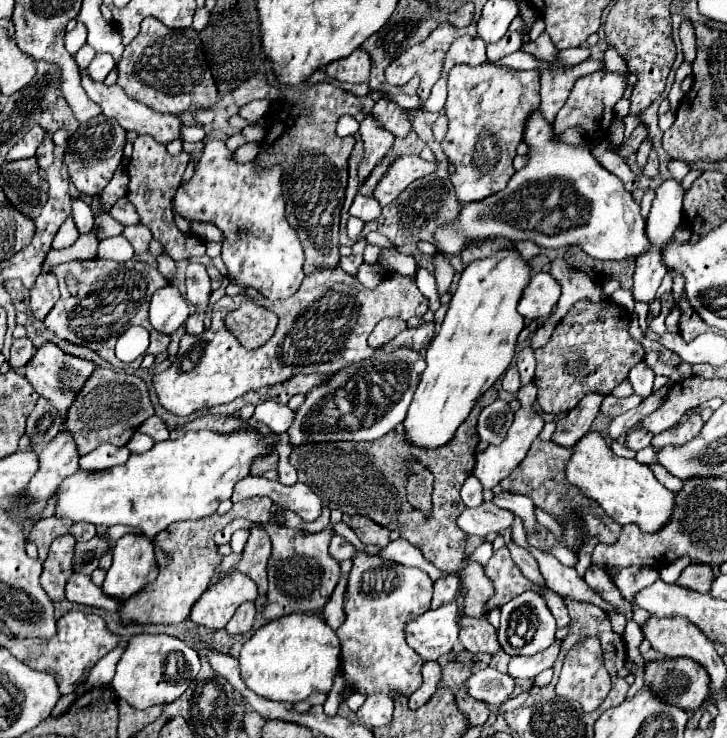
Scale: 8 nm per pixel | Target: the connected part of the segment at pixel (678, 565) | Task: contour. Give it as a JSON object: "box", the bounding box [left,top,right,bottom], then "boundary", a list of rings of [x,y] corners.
{"box":[660,557,698,583],"boundary":[[[680,557],[680,561],[676,561],[676,563],[672,561],[670,565],[662,567],[662,569],[660,569],[660,577],[662,577],[666,583],[676,583],[678,575],[682,573],[682,569],[688,567],[688,565],[692,565],[692,563],[698,563],[698,561],[692,561],[690,557]]]}

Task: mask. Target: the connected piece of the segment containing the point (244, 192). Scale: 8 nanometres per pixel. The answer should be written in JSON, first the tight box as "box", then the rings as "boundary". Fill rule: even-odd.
{"box":[172,139,304,301],"boundary":[[[210,139],[204,143],[194,177],[178,187],[172,211],[186,221],[212,223],[222,231],[222,261],[230,281],[252,287],[270,301],[286,299],[300,289],[304,249],[286,221],[280,167],[258,167],[256,161],[236,163],[222,139]]]}

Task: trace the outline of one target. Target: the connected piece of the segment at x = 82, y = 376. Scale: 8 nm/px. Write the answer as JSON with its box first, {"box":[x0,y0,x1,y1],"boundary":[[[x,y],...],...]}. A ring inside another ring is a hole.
{"box":[26,343,96,419],"boundary":[[[46,343],[42,345],[34,357],[30,359],[30,363],[26,365],[26,379],[30,381],[30,385],[34,387],[34,391],[46,399],[52,401],[52,405],[60,411],[62,419],[66,417],[66,411],[68,407],[72,405],[72,401],[76,399],[78,391],[82,389],[80,385],[84,385],[88,381],[88,377],[92,375],[92,371],[96,369],[94,363],[90,361],[84,361],[80,357],[72,357],[72,355],[66,355],[62,353],[56,345],[52,343]]]}

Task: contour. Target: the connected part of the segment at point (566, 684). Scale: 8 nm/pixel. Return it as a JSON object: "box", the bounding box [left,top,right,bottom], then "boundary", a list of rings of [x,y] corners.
{"box":[556,637,607,711],"boundary":[[[586,637],[584,641],[578,641],[564,657],[560,679],[556,683],[556,695],[578,701],[584,711],[594,711],[606,698],[607,687],[607,670],[604,669],[604,659],[602,659],[598,637]]]}

